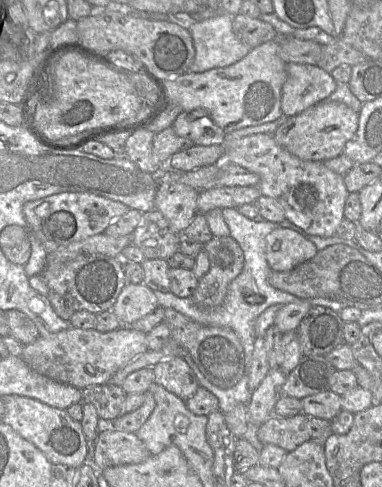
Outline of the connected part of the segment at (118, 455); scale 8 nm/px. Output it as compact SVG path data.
M113 428L98 434L92 464L98 471L109 467L139 464L151 455L136 433Z

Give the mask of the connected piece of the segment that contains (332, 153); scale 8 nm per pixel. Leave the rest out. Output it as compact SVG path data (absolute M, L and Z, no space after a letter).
M320 102L290 116L273 133L275 141L292 155L309 161L325 161L342 154L358 128L359 112L341 102Z

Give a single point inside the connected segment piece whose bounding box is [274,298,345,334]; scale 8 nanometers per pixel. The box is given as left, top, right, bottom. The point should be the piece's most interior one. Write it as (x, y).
(288, 318)

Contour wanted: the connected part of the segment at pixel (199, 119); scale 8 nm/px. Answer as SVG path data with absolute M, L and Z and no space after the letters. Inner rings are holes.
M203 108L182 111L174 120L172 128L178 136L187 138L199 146L223 144L226 135Z

